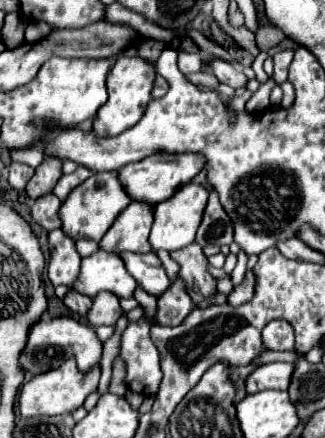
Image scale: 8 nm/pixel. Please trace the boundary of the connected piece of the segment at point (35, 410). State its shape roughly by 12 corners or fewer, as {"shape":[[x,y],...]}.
{"shape":[[75,360],[23,384],[21,418],[55,416],[83,406],[99,370]]}

